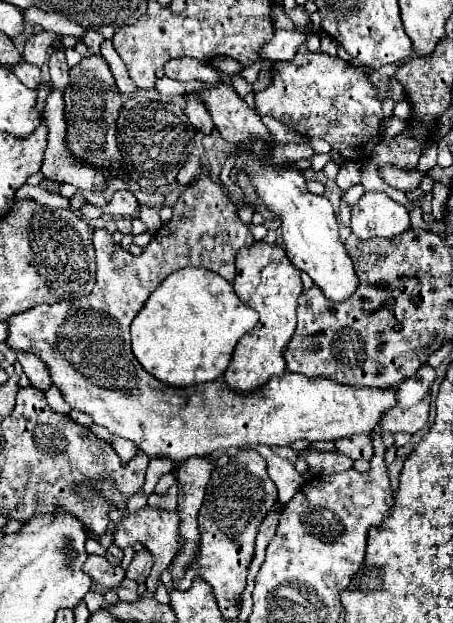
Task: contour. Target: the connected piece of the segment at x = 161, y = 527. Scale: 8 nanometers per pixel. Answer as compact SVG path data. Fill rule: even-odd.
M142 508L142 510L136 510L132 514L126 514L118 524L116 524L116 530L114 530L114 544L118 548L128 548L128 546L134 546L136 542L140 542L152 556L154 556L154 566L152 566L152 572L146 580L146 586L148 586L148 592L156 592L158 584L162 582L160 576L163 572L166 572L172 561L174 560L179 548L179 531L178 531L179 517L176 511L160 510L160 508Z

